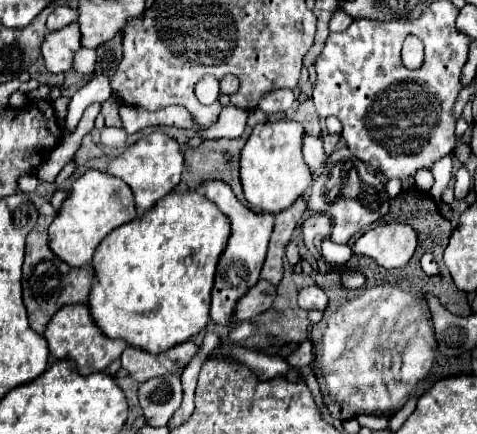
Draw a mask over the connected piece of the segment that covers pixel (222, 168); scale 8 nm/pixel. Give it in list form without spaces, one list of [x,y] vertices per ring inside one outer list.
[[[246,127],[244,135],[238,139],[218,139],[214,141],[214,151],[204,149],[188,149],[188,161],[186,161],[186,171],[176,189],[180,191],[190,191],[190,189],[200,189],[200,183],[208,177],[220,179],[232,187],[236,197],[244,201],[240,179],[238,179],[238,167],[240,167],[240,147],[244,147],[250,127]]]

